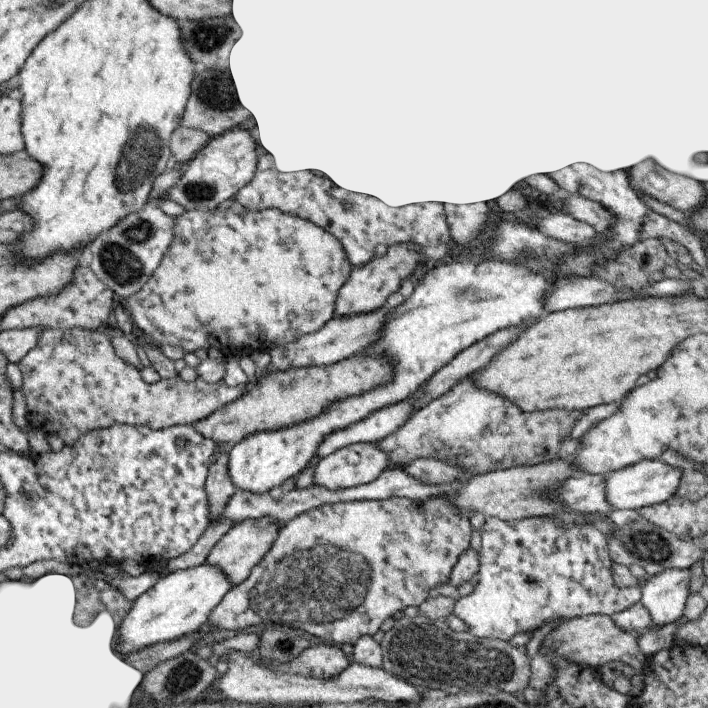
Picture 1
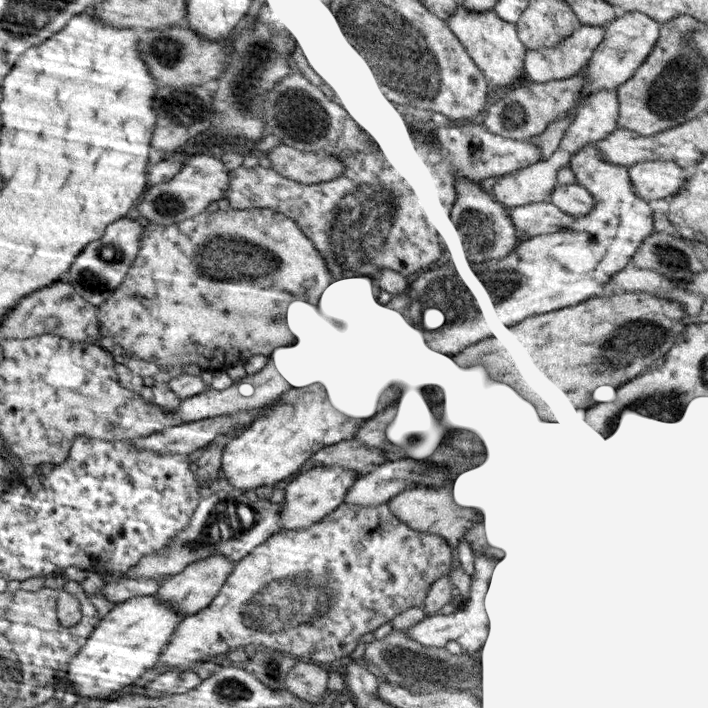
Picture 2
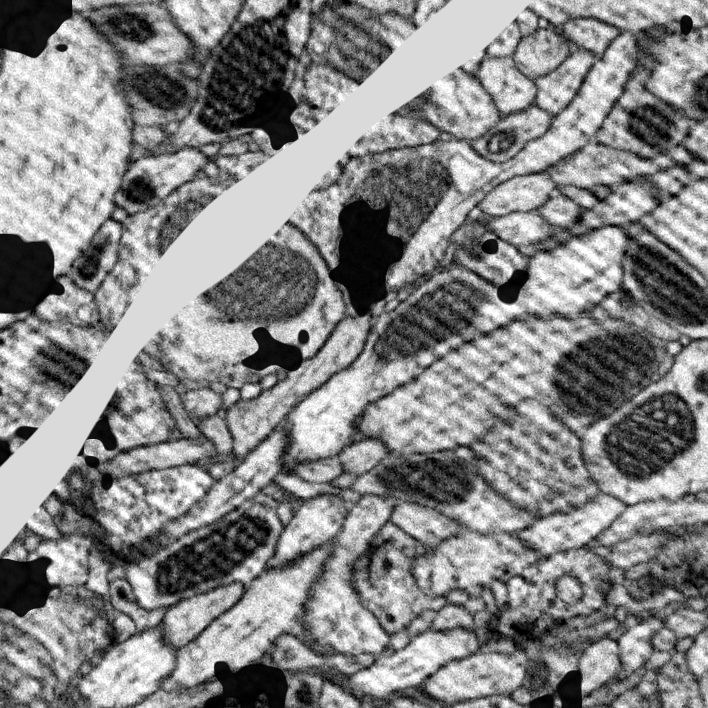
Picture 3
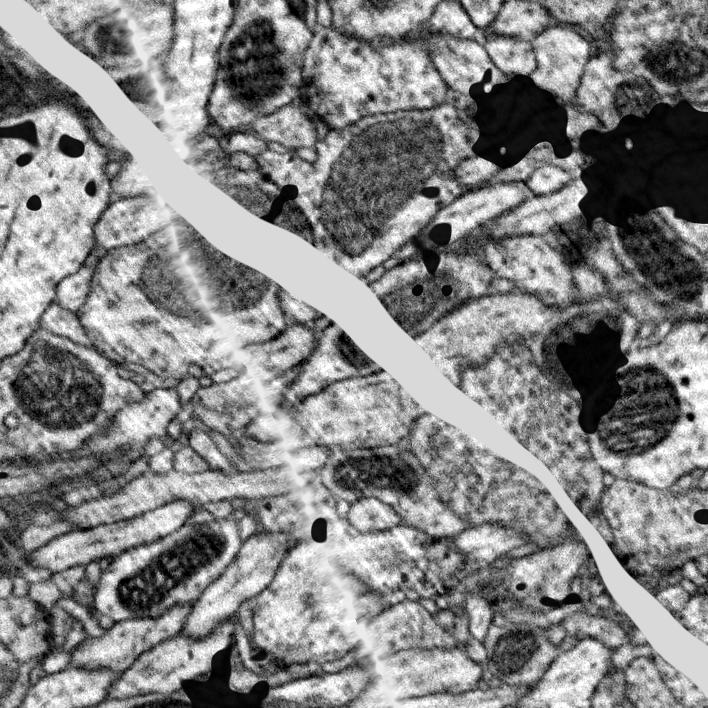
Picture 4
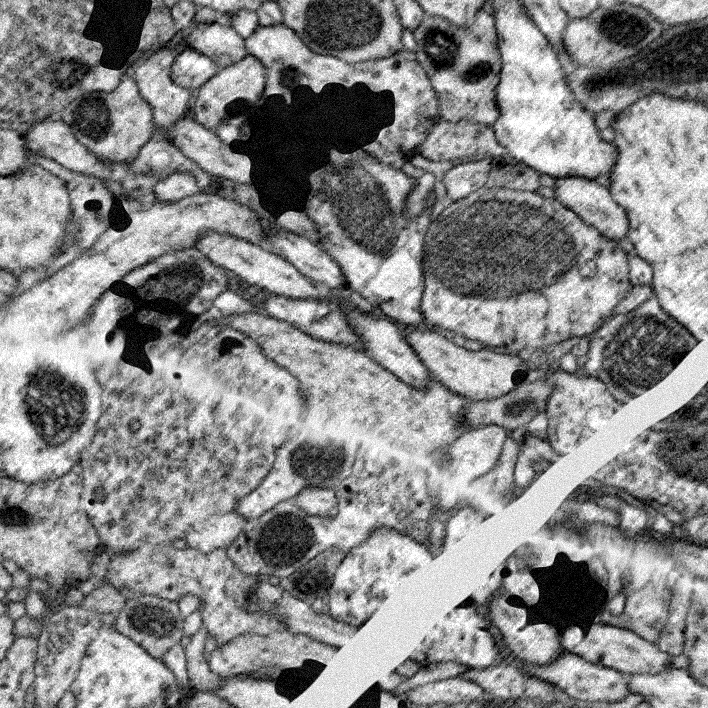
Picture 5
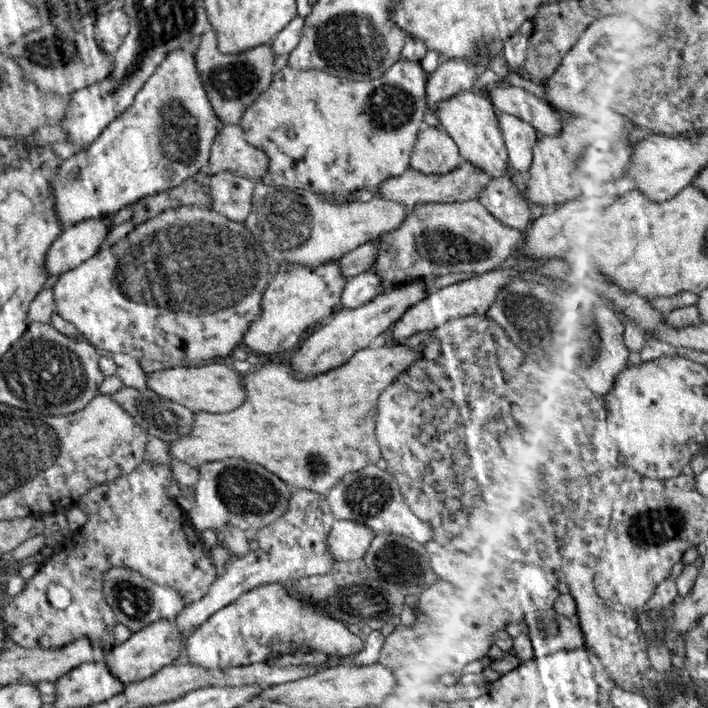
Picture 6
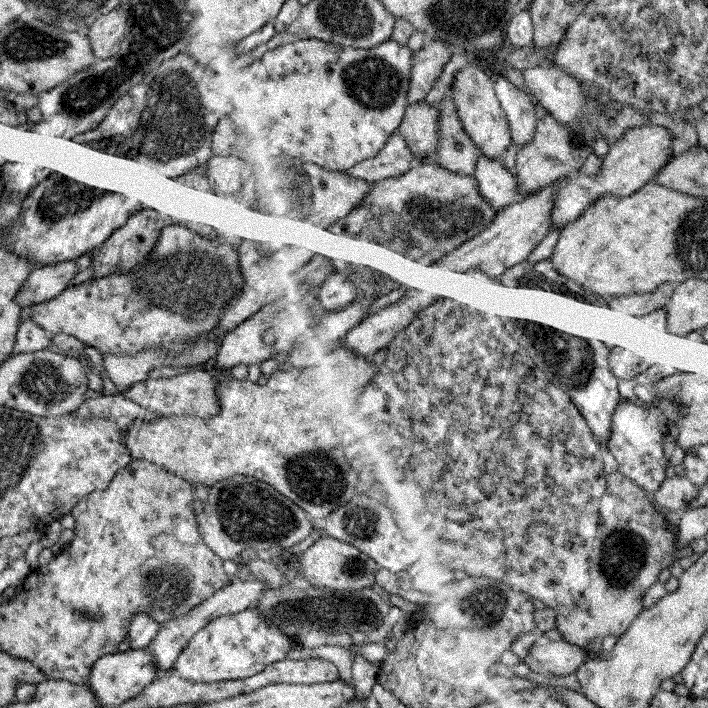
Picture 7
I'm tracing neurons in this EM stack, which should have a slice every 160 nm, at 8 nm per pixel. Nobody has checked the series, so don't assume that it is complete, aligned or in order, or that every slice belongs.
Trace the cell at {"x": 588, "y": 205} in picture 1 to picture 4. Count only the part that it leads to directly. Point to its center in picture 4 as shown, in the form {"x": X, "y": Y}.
{"x": 549, "y": 180}

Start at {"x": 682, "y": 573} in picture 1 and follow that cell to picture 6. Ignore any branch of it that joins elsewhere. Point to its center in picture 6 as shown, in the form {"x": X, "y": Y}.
{"x": 562, "y": 700}

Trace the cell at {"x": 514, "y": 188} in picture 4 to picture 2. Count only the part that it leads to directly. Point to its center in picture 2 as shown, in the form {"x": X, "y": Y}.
{"x": 537, "y": 219}

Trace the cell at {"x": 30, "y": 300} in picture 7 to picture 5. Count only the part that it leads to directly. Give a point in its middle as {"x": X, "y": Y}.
{"x": 594, "y": 204}

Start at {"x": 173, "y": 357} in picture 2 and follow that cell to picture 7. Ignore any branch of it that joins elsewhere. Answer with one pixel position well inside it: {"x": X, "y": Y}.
{"x": 173, "y": 298}

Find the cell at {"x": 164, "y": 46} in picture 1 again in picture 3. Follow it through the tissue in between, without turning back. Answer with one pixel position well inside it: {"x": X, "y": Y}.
{"x": 58, "y": 133}

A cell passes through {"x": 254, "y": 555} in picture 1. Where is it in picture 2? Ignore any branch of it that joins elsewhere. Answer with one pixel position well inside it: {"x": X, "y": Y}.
{"x": 192, "y": 590}

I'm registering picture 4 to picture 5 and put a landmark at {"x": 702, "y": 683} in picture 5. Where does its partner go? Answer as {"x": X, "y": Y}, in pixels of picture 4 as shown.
{"x": 0, "y": 693}

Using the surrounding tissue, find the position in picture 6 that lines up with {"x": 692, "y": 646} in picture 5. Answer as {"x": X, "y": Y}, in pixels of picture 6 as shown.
{"x": 13, "y": 650}

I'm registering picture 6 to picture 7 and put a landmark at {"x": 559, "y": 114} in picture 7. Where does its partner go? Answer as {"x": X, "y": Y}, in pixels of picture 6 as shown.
{"x": 553, "y": 148}

